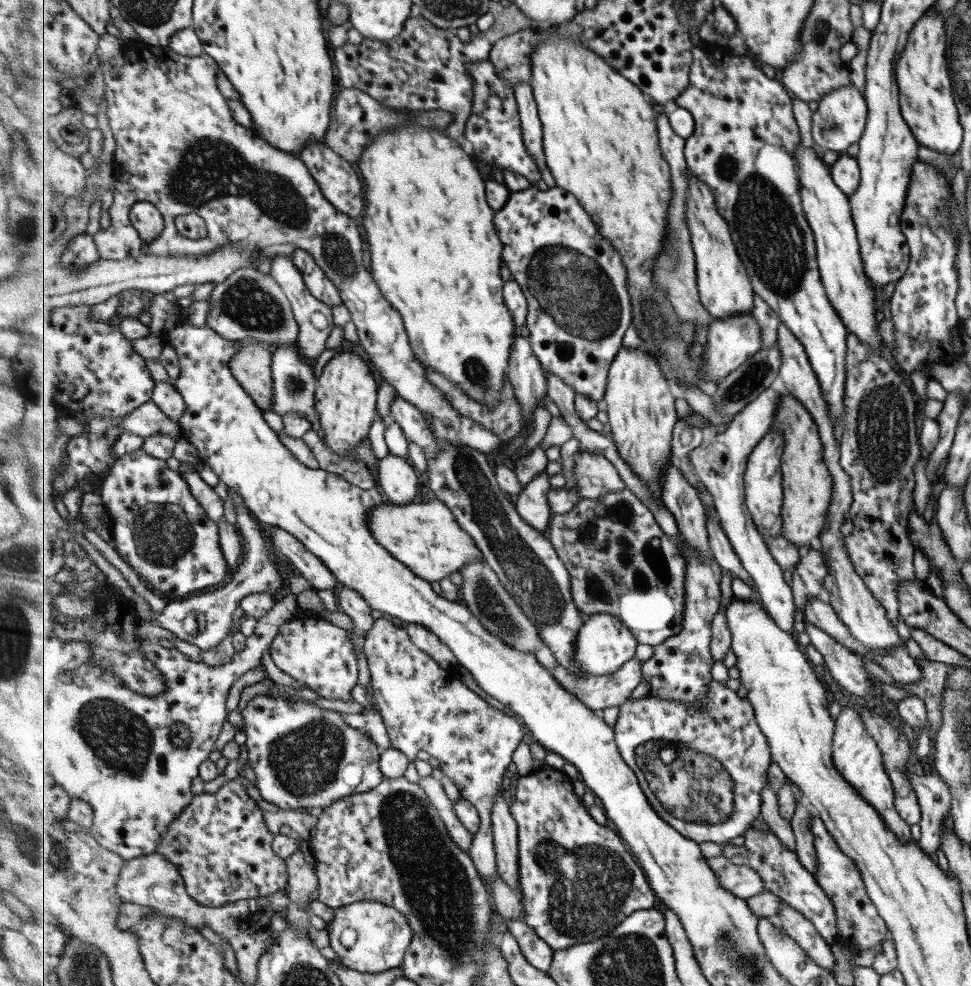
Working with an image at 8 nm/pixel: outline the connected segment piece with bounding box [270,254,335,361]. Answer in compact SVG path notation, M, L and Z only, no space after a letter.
M280 254L273 256L270 274L275 277L277 284L283 288L285 295L288 295L289 301L292 303L292 310L296 315L297 323L300 324L300 337L298 338L297 346L301 356L307 361L308 359L317 360L323 354L325 344L327 344L327 340L329 340L329 336L331 336L331 332L335 328L333 310L321 302L321 300L315 299L315 296L311 295L304 281L304 276L293 262L291 255Z

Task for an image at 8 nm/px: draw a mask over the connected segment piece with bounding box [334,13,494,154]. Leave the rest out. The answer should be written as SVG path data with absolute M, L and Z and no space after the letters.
M417 13L409 19L402 33L392 41L382 41L364 37L358 44L347 43L334 49L334 60L338 68L339 84L343 88L358 89L376 98L381 104L395 109L409 109L411 111L444 110L452 112L456 121L447 128L448 135L456 140L461 148L469 154L474 152L473 143L467 142L466 124L472 115L475 100L475 81L468 64L488 60L494 43L482 33L471 36L469 42L461 42L453 29L443 29L434 26L429 20Z

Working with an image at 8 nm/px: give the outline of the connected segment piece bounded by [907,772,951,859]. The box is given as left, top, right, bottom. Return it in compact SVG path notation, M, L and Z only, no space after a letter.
M907 772L907 779L920 807L920 836L916 841L917 847L929 859L935 859L935 851L940 848L939 831L951 810L949 787L939 776L917 776Z

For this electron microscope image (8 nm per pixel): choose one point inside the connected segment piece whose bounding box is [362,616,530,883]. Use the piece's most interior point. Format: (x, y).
(475, 742)

